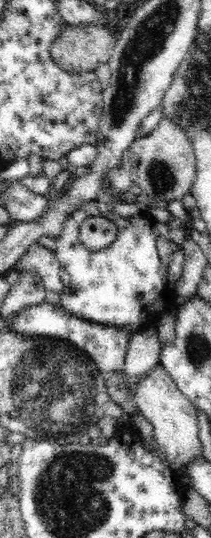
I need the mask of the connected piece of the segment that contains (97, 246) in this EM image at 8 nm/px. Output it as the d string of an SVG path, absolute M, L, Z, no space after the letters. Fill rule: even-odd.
M89 217L80 224L80 240L91 252L107 249L117 236L117 225L107 217Z

